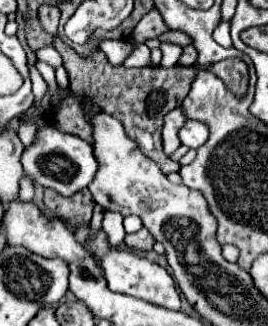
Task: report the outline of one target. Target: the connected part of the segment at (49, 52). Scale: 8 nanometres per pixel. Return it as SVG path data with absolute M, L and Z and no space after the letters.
M52 46L39 49L37 51L37 57L39 57L39 60L51 65L54 69L57 69L63 64L61 55Z

